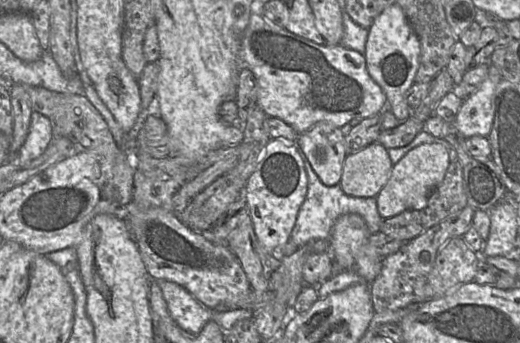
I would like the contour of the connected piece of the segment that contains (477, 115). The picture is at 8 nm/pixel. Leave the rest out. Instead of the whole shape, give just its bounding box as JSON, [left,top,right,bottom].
[453,65,502,137]

